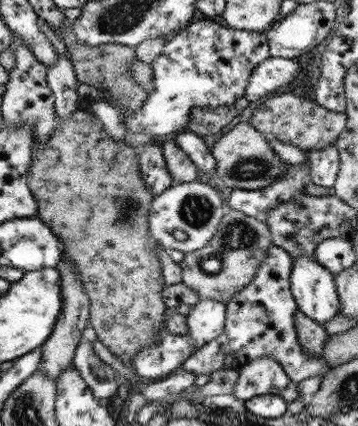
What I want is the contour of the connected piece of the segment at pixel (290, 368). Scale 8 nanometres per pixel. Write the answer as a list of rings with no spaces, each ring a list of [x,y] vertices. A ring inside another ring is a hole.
[[[276,245],[268,247],[266,258],[260,262],[251,284],[240,290],[227,303],[223,333],[186,359],[182,366],[186,372],[194,372],[200,376],[218,370],[238,371],[240,367],[262,355],[276,357],[276,361],[282,365],[288,378],[295,383],[302,382],[312,375],[324,376],[326,371],[332,368],[328,366],[323,354],[314,358],[306,354],[300,346],[294,321],[294,312],[299,308],[289,284],[293,259],[282,247]]]

